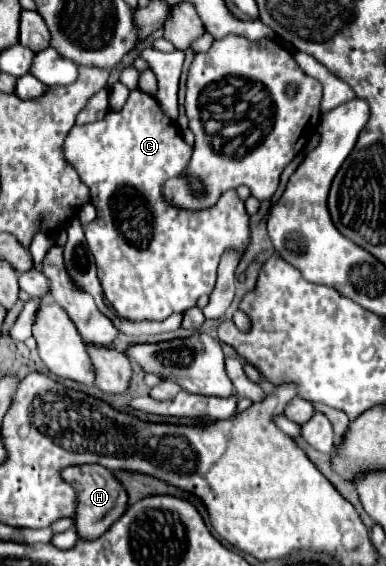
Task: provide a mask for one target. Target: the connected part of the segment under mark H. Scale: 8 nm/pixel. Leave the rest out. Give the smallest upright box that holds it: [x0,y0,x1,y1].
[60,464,128,540]

